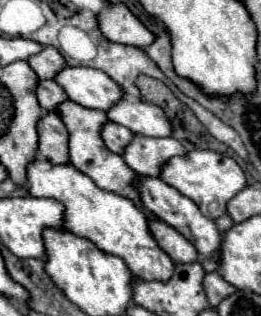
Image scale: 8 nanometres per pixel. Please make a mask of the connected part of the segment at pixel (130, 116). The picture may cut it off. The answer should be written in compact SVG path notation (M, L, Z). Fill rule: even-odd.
M121 100L107 112L107 118L141 136L159 138L159 136L171 136L173 132L173 126L165 116L165 112L155 104L141 100L135 102Z

